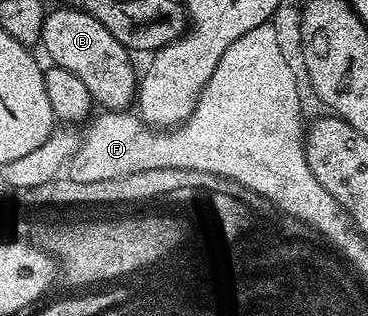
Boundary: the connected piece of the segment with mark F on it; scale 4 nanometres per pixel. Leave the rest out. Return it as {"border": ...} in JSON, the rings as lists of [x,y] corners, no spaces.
{"border":[[[266,23],[247,31],[227,51],[215,67],[215,71],[203,87],[191,115],[172,131],[156,131],[142,122],[131,120],[128,110],[106,110],[96,114],[90,120],[90,127],[83,135],[80,147],[66,166],[65,175],[71,181],[92,183],[129,176],[139,171],[151,171],[155,168],[173,168],[182,171],[194,169],[197,173],[214,173],[217,177],[230,177],[237,185],[266,197],[273,205],[281,208],[284,215],[302,221],[311,221],[319,229],[329,234],[331,221],[350,221],[351,218],[334,197],[315,179],[311,167],[305,158],[303,140],[303,106],[296,90],[298,74],[289,66],[285,53],[281,50],[281,41],[277,38],[276,24]]]}

